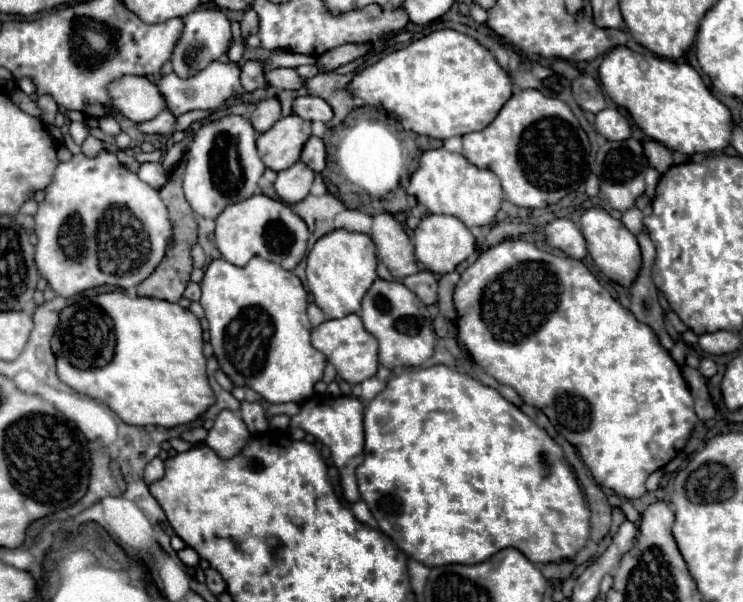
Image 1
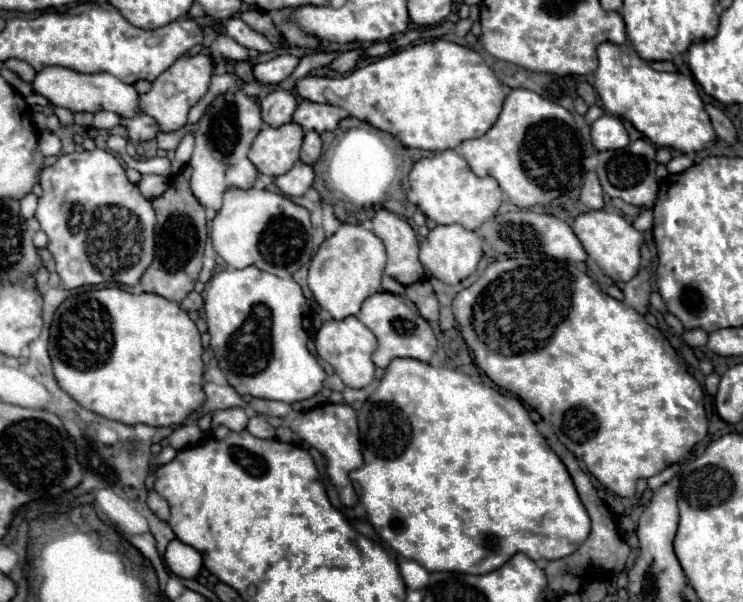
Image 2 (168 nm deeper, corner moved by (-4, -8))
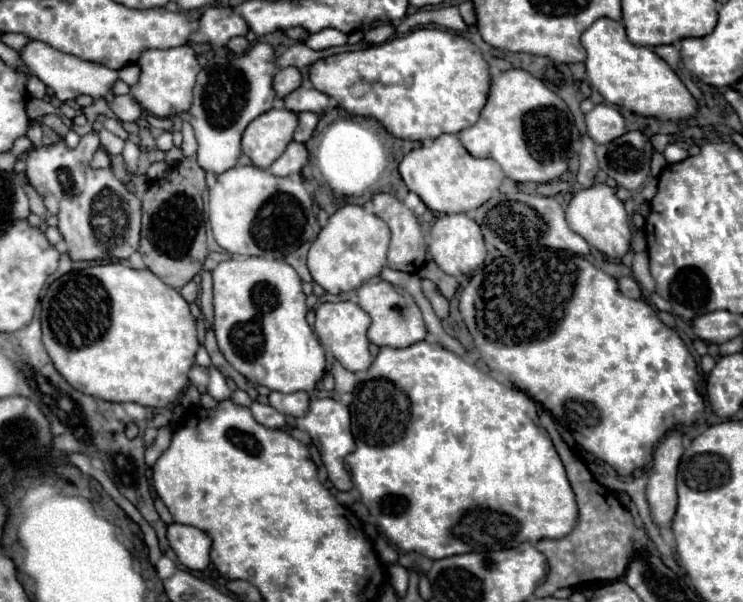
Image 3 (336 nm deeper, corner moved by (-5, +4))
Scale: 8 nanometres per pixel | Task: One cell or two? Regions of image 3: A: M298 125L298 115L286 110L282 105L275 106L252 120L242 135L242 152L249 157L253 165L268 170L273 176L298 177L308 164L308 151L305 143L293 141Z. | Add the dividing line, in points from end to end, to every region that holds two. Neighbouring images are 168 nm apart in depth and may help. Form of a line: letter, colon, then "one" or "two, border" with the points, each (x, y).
A: two, border (292, 140), (280, 155), (268, 169)

